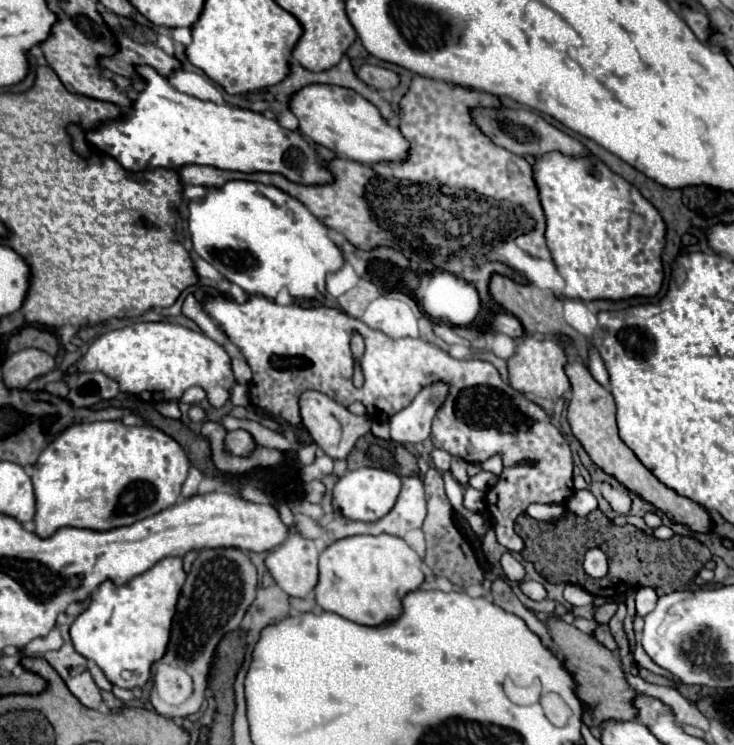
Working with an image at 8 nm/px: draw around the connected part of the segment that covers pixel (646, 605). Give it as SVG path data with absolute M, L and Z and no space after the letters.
M648 586L640 588L638 594L636 594L636 614L646 616L648 612L654 610L656 602L658 602L658 596L656 596L656 592L652 588L648 588Z

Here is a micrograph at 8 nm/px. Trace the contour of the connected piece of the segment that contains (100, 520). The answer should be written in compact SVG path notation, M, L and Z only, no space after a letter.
M86 422L62 432L38 456L32 472L32 486L36 496L34 534L40 538L52 536L58 528L86 528L86 530L112 530L130 526L138 520L154 516L178 502L182 482L188 476L188 458L182 446L158 428L124 426L116 422Z

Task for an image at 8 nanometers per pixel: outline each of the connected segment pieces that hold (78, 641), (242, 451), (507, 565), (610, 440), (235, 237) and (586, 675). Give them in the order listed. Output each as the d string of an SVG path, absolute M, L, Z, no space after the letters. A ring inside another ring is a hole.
M164 558L122 586L116 586L112 580L102 582L92 594L88 608L70 626L76 652L92 660L114 686L144 686L150 680L152 662L164 656L172 612L176 612L176 596L180 594L184 576L182 558ZM122 670L130 670L132 678L122 680Z
M244 430L228 432L228 452L236 452L236 456L248 456L254 450L252 434Z
M504 552L504 554L502 554L500 566L502 566L502 570L504 570L504 574L506 574L508 580L520 582L520 580L524 578L524 568L522 568L522 564L520 564L510 552Z
M570 360L564 366L564 372L566 372L566 376L570 378L570 384L572 384L572 398L568 402L568 422L570 422L572 434L580 440L580 444L584 446L584 450L592 458L592 462L596 466L600 466L606 474L610 474L618 482L622 482L630 492L642 496L644 500L648 500L650 504L654 504L656 508L660 508L662 512L666 512L674 522L682 522L682 524L686 524L694 532L706 532L706 530L710 530L712 524L710 524L708 512L702 506L698 506L696 502L692 502L690 498L684 498L676 490L664 486L636 458L636 454L620 440L618 426L616 426L616 404L614 404L614 398L612 398L610 390L606 390L604 386L600 386L592 378L592 374L588 372L588 368L582 362Z
M230 180L220 188L206 188L200 202L188 202L188 232L200 258L244 292L266 298L276 298L282 288L294 298L322 298L326 272L344 264L342 252L326 236L326 226L304 204L260 182Z
M556 616L548 618L548 630L560 650L562 664L566 666L572 680L576 682L576 696L582 700L584 706L582 722L588 728L592 726L598 728L608 718L632 720L632 708L628 708L628 696L632 696L634 690L628 686L622 664L616 660L614 652L604 648L596 638L584 634L572 624L566 624L564 620L558 620Z

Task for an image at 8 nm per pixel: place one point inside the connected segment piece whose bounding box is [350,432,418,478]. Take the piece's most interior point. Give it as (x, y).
(369, 451)

